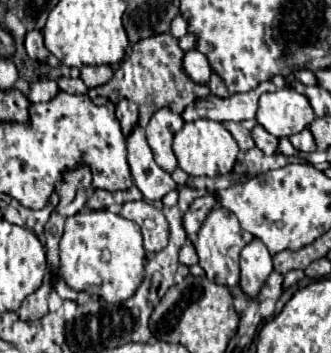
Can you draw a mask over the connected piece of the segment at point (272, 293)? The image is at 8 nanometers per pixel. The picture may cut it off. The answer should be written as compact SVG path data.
M272 272L272 274L268 276L268 280L266 280L266 284L264 284L264 288L260 290L260 296L258 296L256 300L258 300L258 302L260 302L260 300L264 300L264 298L278 300L278 298L280 298L280 294L284 292L282 282L284 282L284 276L282 276L282 274L278 274L278 272Z

